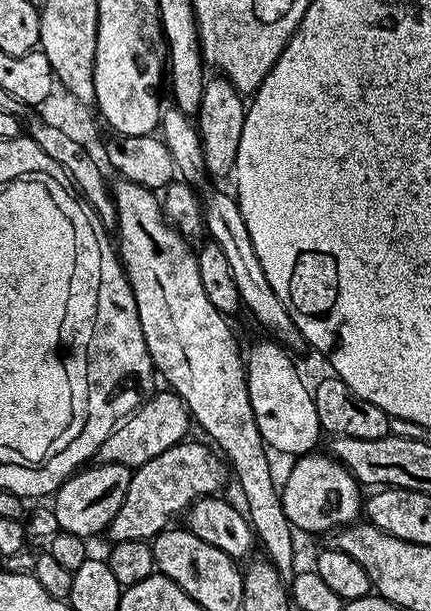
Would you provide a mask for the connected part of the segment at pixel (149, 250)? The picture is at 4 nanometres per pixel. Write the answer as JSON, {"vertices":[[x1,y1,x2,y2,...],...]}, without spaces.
{"vertices":[[124,179,117,182,113,189,113,198,117,208,115,233,116,236,121,236,119,258,121,268,125,270,125,278,135,295,139,323,143,327,143,339,147,343,154,370,159,374,160,380,162,377,169,384,166,386,181,398,196,428,198,425,210,437,208,440,220,450,224,460,231,466,232,476,233,473,237,476,237,485,245,496,244,508,247,510,254,534,259,538,260,544,261,541,265,544,264,556,269,564,277,569,282,581,288,583,293,579,293,560,297,557,297,549,293,546,295,530,283,511,278,482,273,482,273,469,269,466,270,454,259,433,259,427,256,426,251,399,248,397,246,358,243,356,242,347,240,349,237,346,237,337,229,326,230,318,216,310,211,300,207,299,199,277,199,263,194,246,189,246,192,244,181,236,178,229,167,223,162,198,154,190,137,182]]}

